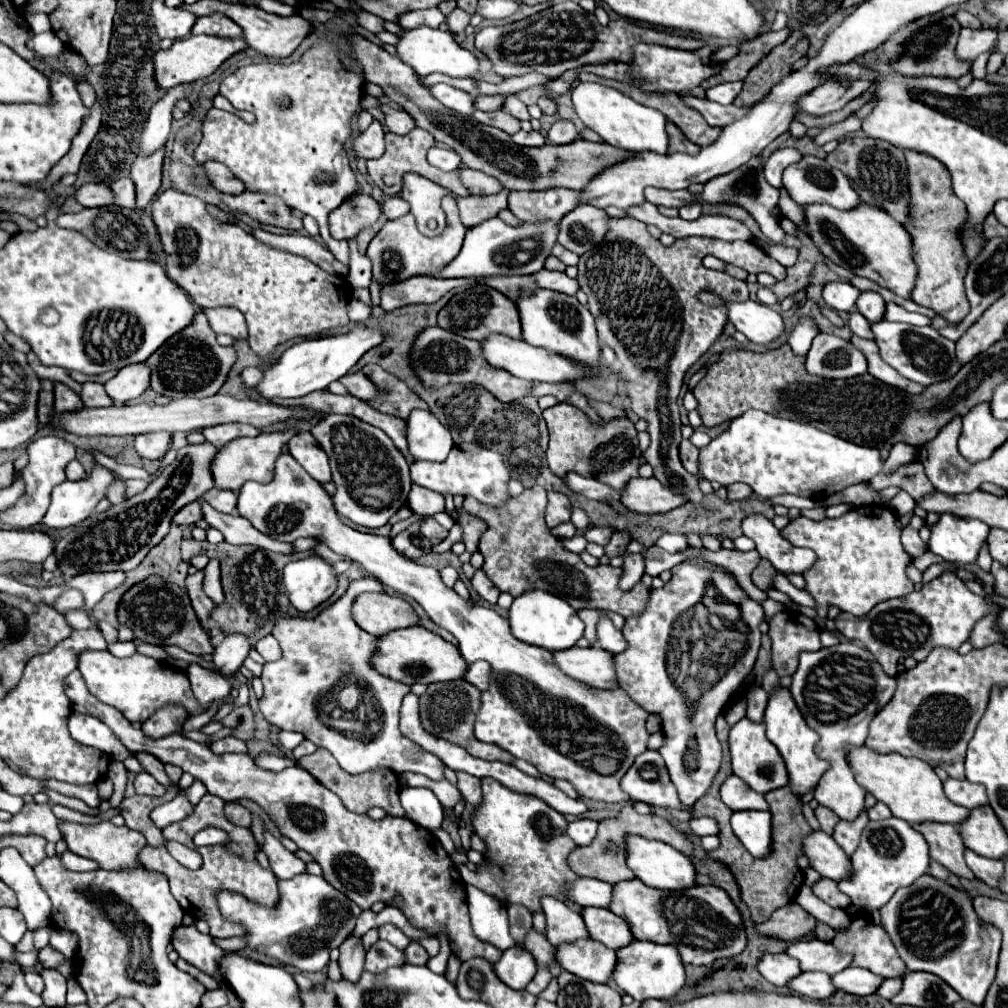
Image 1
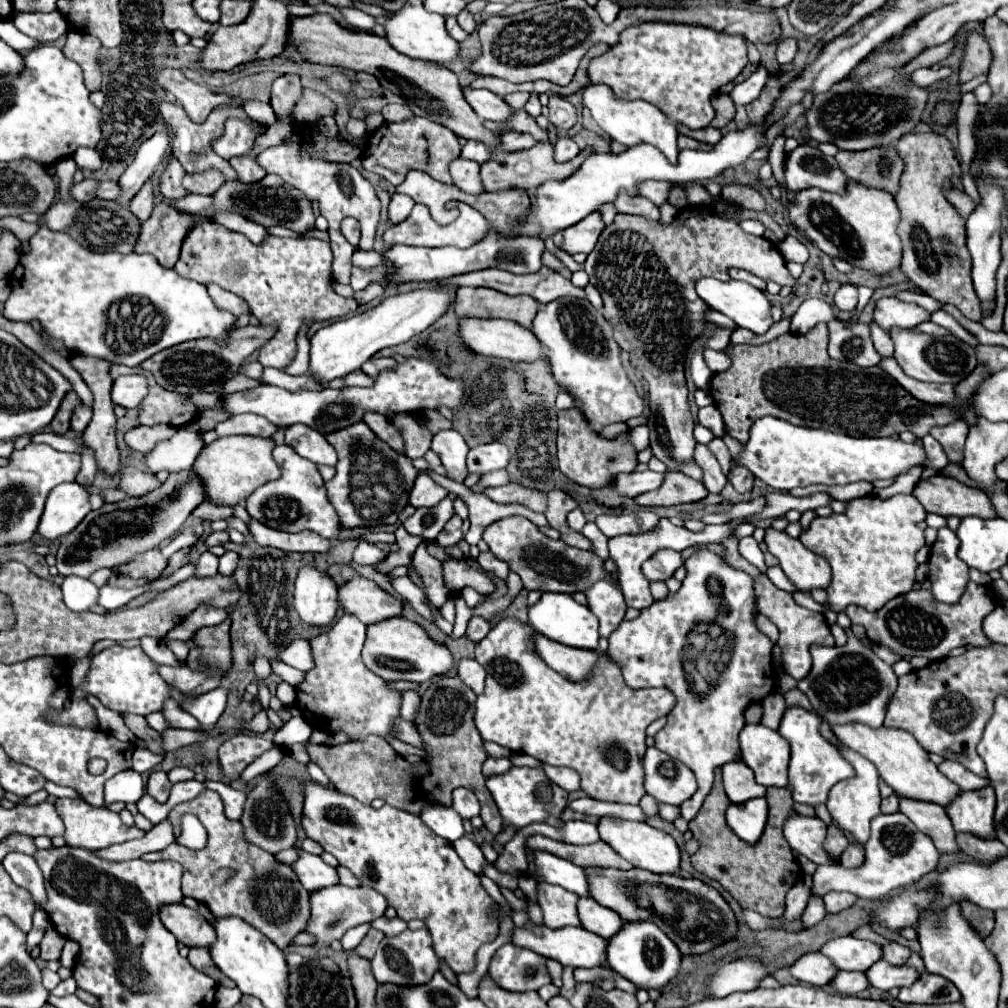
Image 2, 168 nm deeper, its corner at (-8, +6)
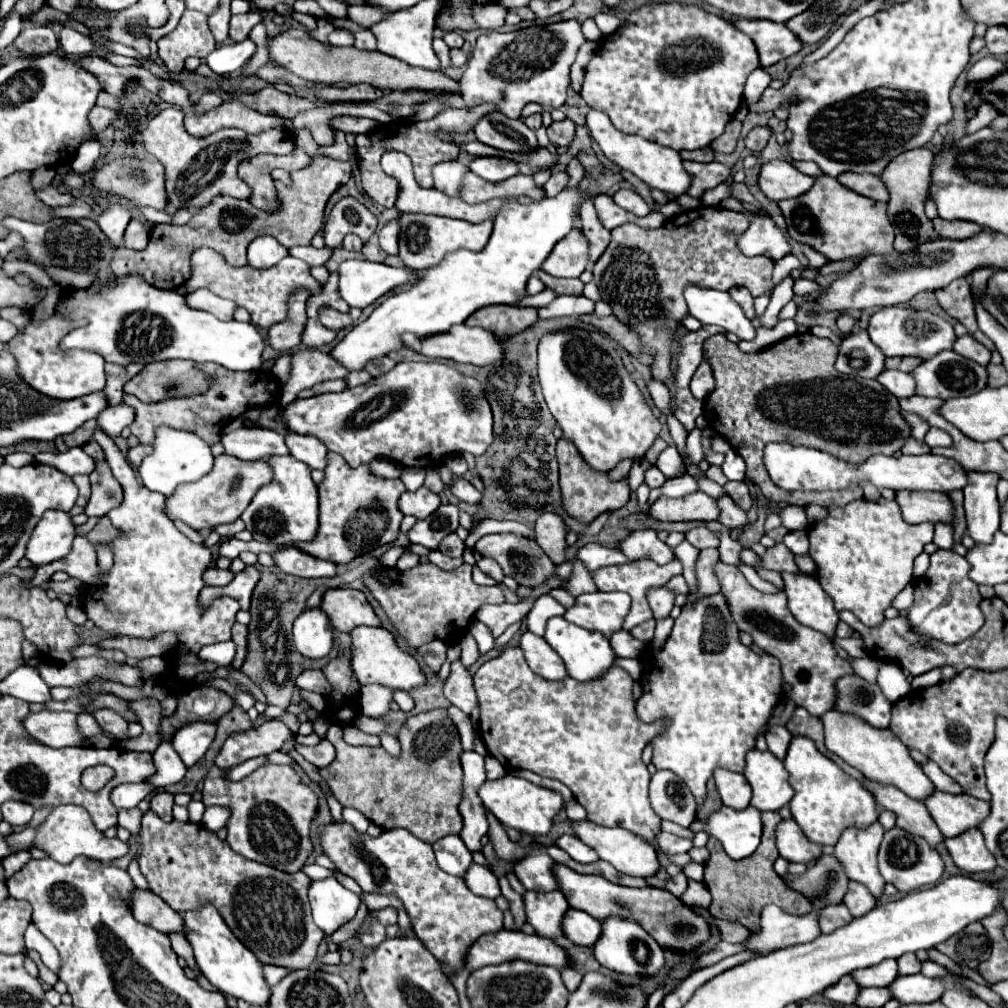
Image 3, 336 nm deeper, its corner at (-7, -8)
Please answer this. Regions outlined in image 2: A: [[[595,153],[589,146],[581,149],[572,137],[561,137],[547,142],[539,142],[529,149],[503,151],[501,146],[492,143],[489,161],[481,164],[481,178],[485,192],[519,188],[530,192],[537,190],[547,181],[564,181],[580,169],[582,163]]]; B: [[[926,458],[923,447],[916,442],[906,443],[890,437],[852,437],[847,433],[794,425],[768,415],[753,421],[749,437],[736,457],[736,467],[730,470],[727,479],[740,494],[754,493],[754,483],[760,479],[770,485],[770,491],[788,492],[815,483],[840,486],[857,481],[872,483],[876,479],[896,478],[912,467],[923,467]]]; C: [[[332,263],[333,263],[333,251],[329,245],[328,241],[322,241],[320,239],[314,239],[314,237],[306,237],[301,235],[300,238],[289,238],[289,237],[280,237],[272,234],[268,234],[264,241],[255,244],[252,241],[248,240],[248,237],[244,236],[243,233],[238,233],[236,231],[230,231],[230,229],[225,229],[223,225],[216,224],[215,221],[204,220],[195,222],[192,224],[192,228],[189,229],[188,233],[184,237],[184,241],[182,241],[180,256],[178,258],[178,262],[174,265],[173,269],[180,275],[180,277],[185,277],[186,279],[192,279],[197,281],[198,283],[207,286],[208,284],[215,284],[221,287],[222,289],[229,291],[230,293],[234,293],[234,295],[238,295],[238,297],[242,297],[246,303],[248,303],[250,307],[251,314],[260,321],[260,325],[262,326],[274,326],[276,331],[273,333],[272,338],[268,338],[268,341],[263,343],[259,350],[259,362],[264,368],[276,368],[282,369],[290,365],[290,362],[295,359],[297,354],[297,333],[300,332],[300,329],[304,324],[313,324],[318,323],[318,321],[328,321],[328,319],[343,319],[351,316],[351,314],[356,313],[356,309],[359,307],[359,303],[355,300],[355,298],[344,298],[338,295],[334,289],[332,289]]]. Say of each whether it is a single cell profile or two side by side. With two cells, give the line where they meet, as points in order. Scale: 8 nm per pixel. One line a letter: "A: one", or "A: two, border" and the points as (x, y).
A: two, border (554, 141), (553, 157), (557, 161), (568, 160), (581, 149)
B: two, border (736, 466), (744, 467), (756, 481)
C: one

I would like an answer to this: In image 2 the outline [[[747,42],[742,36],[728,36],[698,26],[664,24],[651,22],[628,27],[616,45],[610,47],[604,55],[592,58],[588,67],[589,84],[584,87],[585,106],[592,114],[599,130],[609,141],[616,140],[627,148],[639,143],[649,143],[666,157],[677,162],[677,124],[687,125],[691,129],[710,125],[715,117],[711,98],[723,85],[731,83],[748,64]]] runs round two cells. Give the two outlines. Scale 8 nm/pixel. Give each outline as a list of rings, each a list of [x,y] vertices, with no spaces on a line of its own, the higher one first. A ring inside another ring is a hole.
[[[651,22],[638,24],[638,26],[628,27],[618,40],[616,45],[610,47],[607,53],[604,55],[592,58],[588,67],[589,83],[608,85],[612,88],[612,91],[616,94],[617,98],[623,100],[644,100],[647,103],[656,105],[658,109],[661,109],[665,113],[666,117],[670,119],[674,124],[687,125],[691,129],[704,128],[710,125],[713,117],[715,117],[714,108],[711,106],[711,98],[719,92],[723,85],[731,83],[739,73],[743,71],[748,64],[749,59],[747,57],[747,42],[742,36],[728,36],[728,34],[721,32],[713,32],[708,28],[700,28],[698,26],[680,25],[680,24],[664,24],[664,22]]]
[[[589,83],[587,87],[583,88],[582,94],[584,94],[584,102],[581,102],[581,105],[589,110],[599,130],[609,141],[616,140],[627,148],[639,143],[649,143],[657,147],[668,158],[668,161],[677,162],[679,155],[677,124],[670,121],[656,105],[647,103],[644,100],[623,100],[617,98],[612,88],[603,84]]]

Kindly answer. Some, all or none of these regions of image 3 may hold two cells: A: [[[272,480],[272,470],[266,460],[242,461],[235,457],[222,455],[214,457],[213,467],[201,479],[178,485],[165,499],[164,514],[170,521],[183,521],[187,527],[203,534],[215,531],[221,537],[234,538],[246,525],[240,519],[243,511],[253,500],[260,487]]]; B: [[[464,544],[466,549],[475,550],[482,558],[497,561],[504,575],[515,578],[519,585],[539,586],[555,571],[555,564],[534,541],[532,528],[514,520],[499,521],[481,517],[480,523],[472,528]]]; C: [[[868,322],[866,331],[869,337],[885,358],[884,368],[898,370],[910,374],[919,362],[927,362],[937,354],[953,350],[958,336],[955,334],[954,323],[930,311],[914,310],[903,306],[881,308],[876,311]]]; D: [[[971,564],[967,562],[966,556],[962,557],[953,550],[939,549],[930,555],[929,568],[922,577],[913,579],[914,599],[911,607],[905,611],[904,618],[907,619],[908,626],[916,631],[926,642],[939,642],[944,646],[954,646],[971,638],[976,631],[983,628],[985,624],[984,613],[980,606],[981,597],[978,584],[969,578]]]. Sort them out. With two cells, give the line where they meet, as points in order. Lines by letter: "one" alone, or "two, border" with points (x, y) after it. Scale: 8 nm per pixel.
A: two, border (239, 518), (228, 523), (218, 524), (214, 530)
B: two, border (533, 539), (512, 531), (495, 532), (485, 534), (473, 546), (474, 549)
C: two, border (886, 358), (915, 357), (919, 361)
D: one

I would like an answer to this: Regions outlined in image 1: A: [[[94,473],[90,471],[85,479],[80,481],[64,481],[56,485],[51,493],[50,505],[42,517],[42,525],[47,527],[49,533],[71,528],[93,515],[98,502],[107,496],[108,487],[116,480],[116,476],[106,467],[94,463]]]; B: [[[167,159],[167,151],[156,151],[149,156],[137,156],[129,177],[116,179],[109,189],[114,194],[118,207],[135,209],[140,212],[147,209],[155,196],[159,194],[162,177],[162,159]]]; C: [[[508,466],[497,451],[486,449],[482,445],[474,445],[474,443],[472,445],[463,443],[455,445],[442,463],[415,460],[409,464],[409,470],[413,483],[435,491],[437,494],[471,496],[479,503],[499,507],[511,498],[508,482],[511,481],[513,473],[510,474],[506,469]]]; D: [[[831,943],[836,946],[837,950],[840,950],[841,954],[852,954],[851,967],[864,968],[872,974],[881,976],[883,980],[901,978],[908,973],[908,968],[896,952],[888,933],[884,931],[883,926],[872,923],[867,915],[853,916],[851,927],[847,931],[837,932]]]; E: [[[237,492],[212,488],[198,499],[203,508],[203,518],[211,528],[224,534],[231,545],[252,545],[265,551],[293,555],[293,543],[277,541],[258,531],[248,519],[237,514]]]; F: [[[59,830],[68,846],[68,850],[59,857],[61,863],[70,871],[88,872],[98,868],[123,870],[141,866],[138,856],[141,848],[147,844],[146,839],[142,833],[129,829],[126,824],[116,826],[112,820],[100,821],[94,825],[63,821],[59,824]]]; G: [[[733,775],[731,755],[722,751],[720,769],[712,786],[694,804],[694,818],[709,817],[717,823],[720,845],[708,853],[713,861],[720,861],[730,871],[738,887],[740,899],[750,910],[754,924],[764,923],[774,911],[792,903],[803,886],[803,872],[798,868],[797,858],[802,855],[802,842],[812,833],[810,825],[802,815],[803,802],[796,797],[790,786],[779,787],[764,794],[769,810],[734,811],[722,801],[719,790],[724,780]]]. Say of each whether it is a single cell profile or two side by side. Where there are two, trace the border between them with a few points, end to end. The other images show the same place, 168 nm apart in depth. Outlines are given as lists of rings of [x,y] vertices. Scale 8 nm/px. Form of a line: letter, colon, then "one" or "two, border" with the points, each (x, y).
A: one
B: two, border (129, 175), (135, 190), (135, 208)
C: one
D: one
E: two, border (203, 498), (220, 512), (236, 514)
F: two, border (68, 850), (80, 856), (94, 859), (99, 867)
G: two, border (769, 809), (771, 846), (763, 857), (754, 856), (735, 837), (729, 825), (733, 812)

